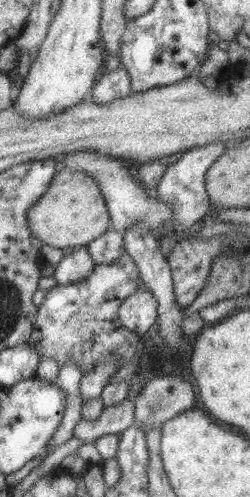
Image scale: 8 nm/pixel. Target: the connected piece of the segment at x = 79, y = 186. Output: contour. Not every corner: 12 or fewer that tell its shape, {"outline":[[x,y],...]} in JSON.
{"outline":[[67,167],[25,216],[57,249],[110,227],[95,180]]}

